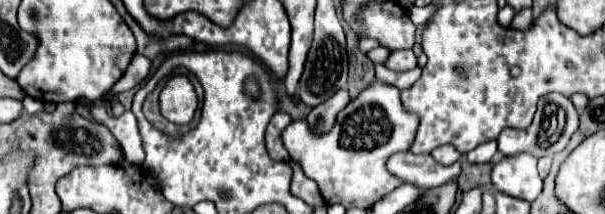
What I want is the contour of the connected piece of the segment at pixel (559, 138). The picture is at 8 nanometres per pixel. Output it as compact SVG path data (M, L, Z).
M547 94L545 98L539 100L533 122L525 130L505 128L497 138L497 148L503 156L513 156L513 154L523 154L523 152L533 154L535 158L553 156L567 146L567 142L569 142L571 134L577 130L577 126L579 126L579 118L577 118L577 112L575 112L571 100L561 94Z

